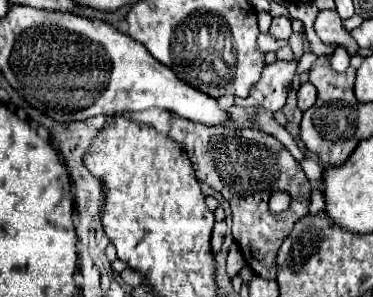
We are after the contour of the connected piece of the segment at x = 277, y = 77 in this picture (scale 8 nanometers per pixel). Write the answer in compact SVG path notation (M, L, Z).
M276 61L272 65L266 65L262 71L262 77L256 85L252 85L250 95L246 99L236 99L236 105L240 107L264 107L270 111L278 111L286 105L286 97L292 85L296 73L296 61Z

